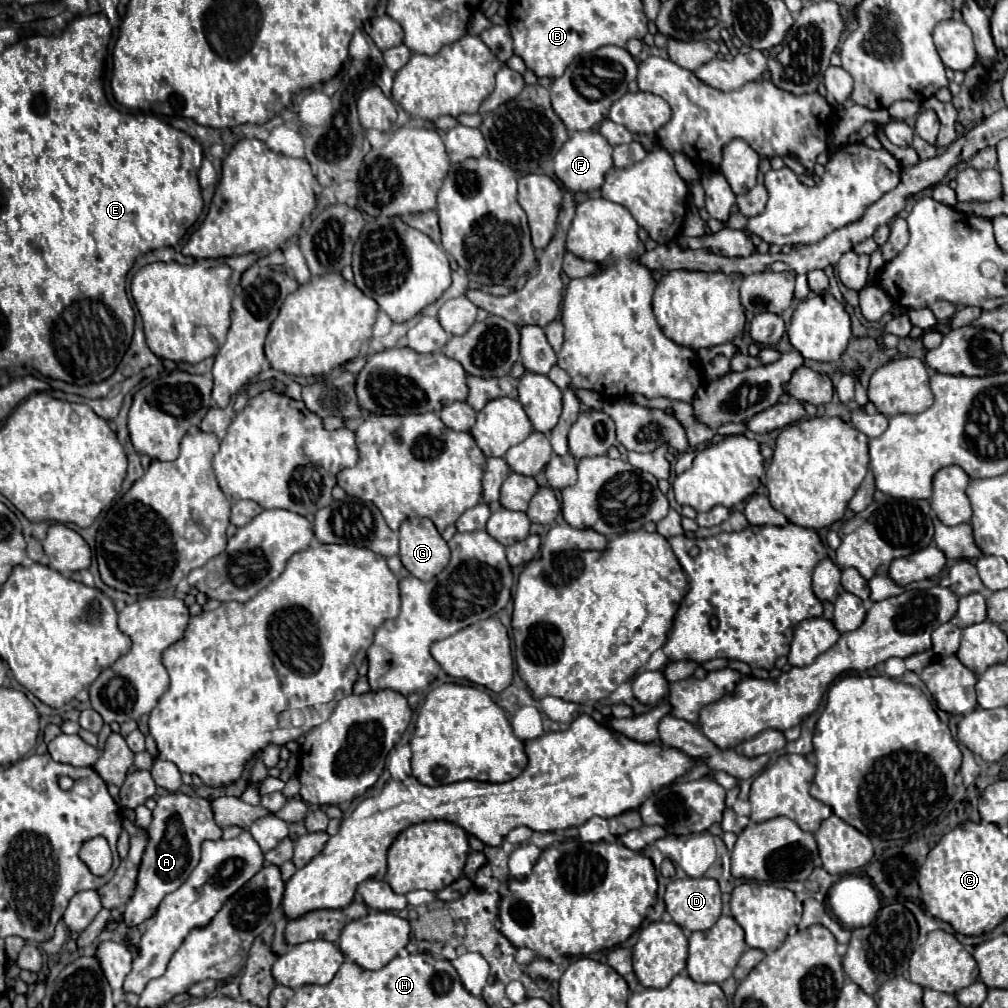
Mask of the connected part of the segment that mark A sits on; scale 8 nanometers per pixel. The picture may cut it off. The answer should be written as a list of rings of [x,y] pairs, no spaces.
[[[168,793],[158,797],[156,809],[152,811],[152,823],[148,827],[148,845],[138,869],[136,889],[124,907],[124,923],[136,927],[150,919],[160,901],[176,891],[192,873],[200,861],[200,845],[206,839],[222,839],[222,829],[214,821],[212,805],[208,799],[188,797],[184,793]]]

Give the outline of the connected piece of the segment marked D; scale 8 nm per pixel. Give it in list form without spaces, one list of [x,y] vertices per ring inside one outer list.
[[[706,877],[672,881],[666,887],[664,901],[674,923],[690,933],[710,929],[722,913],[718,883]]]

